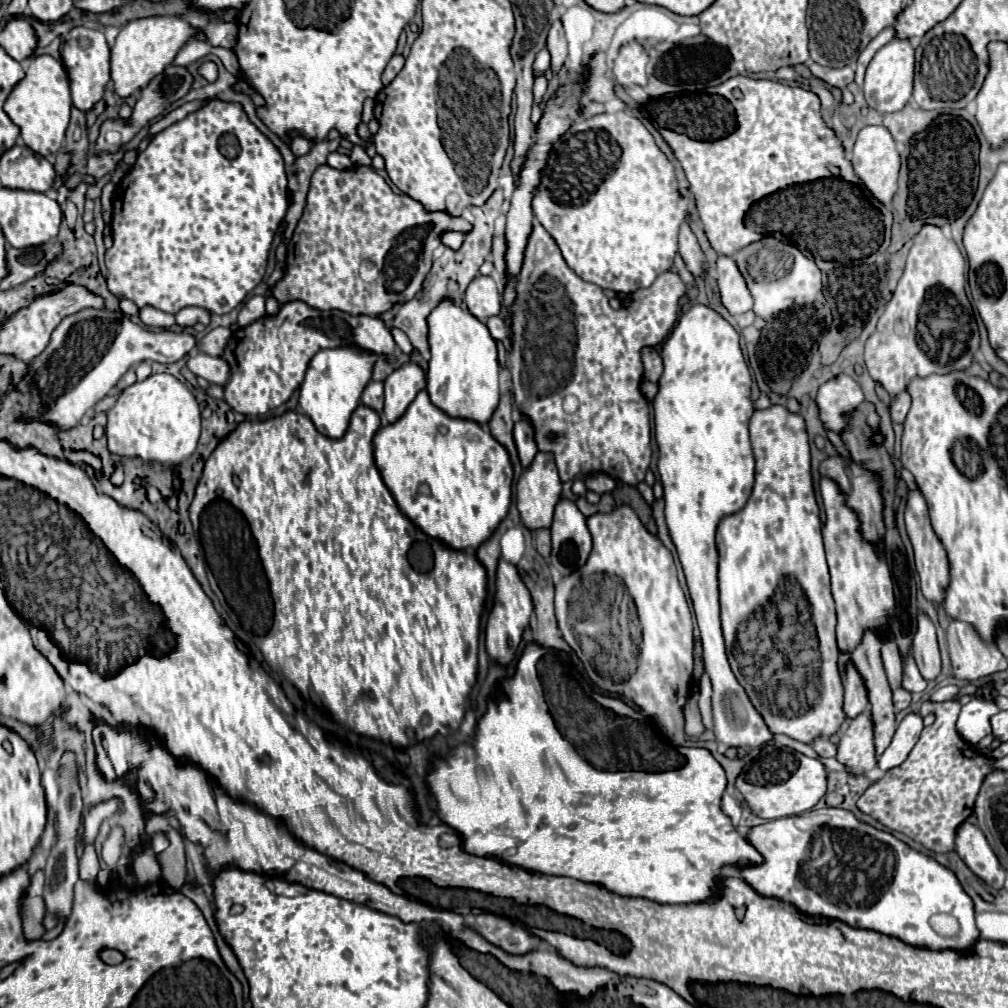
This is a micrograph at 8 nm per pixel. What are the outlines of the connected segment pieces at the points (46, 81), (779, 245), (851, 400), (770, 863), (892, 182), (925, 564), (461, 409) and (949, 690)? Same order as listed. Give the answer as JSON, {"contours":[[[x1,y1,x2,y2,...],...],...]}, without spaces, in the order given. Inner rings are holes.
{"contours":[[[36,56,30,60,26,76,12,88,4,104,4,112,22,130,22,140,40,156,56,154,62,148,72,108,68,74,62,62,52,56]],[[762,238,738,250,732,258,736,260,740,272,746,278,746,284,754,298,756,316,764,320,772,320,774,316,778,316,784,310,790,310,792,306,812,304,818,290,822,290,822,272,816,266,814,258,802,254,796,246,780,238]],[[838,374,836,378,820,386,816,402,824,428,842,432,848,422,846,414,850,414,854,408,858,408,860,402,864,402,864,394,854,378,850,378,848,374]],[[822,808,822,810,808,810,808,814,788,816,770,820,760,826,752,826,748,830,746,840,762,854,764,862,760,866,744,866,736,868,744,874,744,880,764,896,780,898,794,904,798,910,824,916,832,920,842,920,856,928,876,930,880,934,888,934,900,938,906,944,930,948,930,950,960,950,968,952,974,942,980,938,980,932,974,922,974,904,960,886,958,878,946,866,940,866,934,858,912,850,902,840,894,838,890,832,876,830,870,824,860,822,850,810,842,808],[932,914,952,914,960,922,958,936,938,936,932,926,928,924]],[[864,126,858,132,854,150,852,150,852,166,856,176,860,176,862,184,872,192,872,196,888,204,898,188,898,170,900,170,900,154,896,148,896,142,886,126]],[[914,490,908,494,908,502,906,502,906,530,914,548,914,560,916,560,916,570,920,576,920,588,926,600,940,604,944,600,946,588,950,584,950,566,948,566,948,556,946,550,940,542,940,538,936,536,930,518,928,518,928,508,926,508,926,500,922,496,920,490]],[[444,300,442,304,438,304,432,314,428,316,428,324,430,324,430,350,432,350,432,358,428,362,428,394,434,406,438,406,440,410,444,410,448,416,452,418,464,418,464,420,472,420,472,422,480,422,482,426,488,424,488,420,492,418,498,400,500,400,500,392,498,392,498,350,496,350,496,340,490,336,486,324,482,324,478,318,474,318,470,312,464,312,460,306,456,306,450,300]],[[942,686,942,688,938,688,938,690,930,696,930,700,934,700,934,702,952,700,952,698,958,696,958,692,960,692,960,686]]]}

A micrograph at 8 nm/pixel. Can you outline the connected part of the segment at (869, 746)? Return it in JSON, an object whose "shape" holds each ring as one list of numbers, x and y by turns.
{"shape":[[864,710,864,714,858,714,848,722,848,728,838,744,836,760,846,764,854,774,864,774,876,766,874,722,870,710]]}

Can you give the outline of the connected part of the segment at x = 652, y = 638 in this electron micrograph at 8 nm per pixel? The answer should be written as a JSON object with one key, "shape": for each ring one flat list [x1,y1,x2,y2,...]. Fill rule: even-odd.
{"shape":[[618,506,608,514,590,516,588,528,594,546,580,574,585,577,594,572,606,572,620,576,634,598,642,626,640,662,632,678,628,678,628,682,600,678,600,688,632,700,648,716,654,716,666,728,668,736,674,736,678,730,684,730,682,710,690,698,694,668,693,618,678,582,674,558,670,550,642,526,630,506]]}

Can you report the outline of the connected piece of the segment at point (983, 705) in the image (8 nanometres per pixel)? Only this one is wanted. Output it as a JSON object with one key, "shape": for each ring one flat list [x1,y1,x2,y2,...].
{"shape":[[972,696,972,700,968,704,962,706,962,712,958,716,958,732,960,736,976,746,986,734,992,732,990,728,990,718,998,712,998,706,994,704,994,700,984,700,980,696]]}

